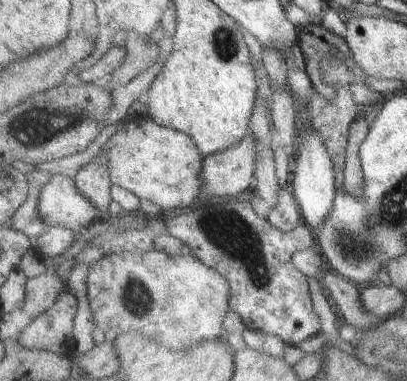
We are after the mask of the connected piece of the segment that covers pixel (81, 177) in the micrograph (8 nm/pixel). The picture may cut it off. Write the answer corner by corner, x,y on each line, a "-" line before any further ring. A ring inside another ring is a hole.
102,149
92,161
79,169
74,177
82,195
99,209
98,219
108,217
108,207
112,200
114,201
111,194
113,183
110,167
109,158

